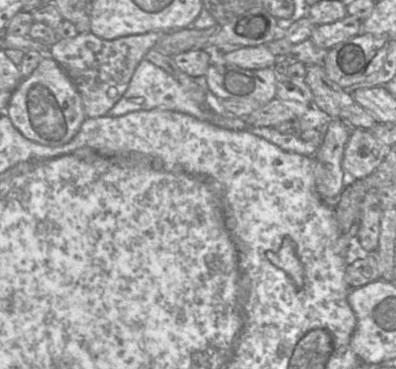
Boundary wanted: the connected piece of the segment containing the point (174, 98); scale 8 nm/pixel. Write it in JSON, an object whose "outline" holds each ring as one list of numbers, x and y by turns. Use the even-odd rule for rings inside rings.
{"outline":[[143,58,137,65,128,88,120,100,107,112,110,117,117,117,139,110,172,110,188,114,203,121,210,121,211,117,216,117,213,110,200,108,182,85,162,68]]}

